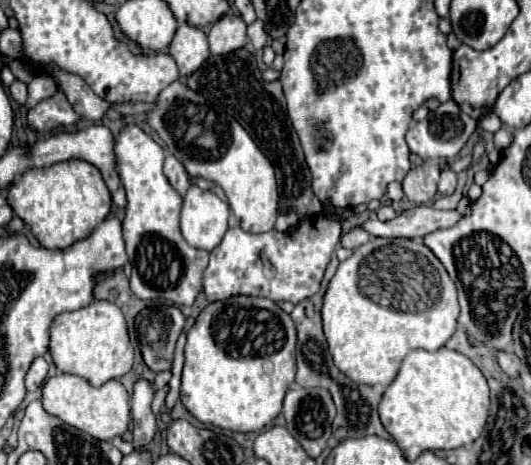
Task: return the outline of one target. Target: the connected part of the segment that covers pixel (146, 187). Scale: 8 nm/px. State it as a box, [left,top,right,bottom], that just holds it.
[115,125,209,307]

